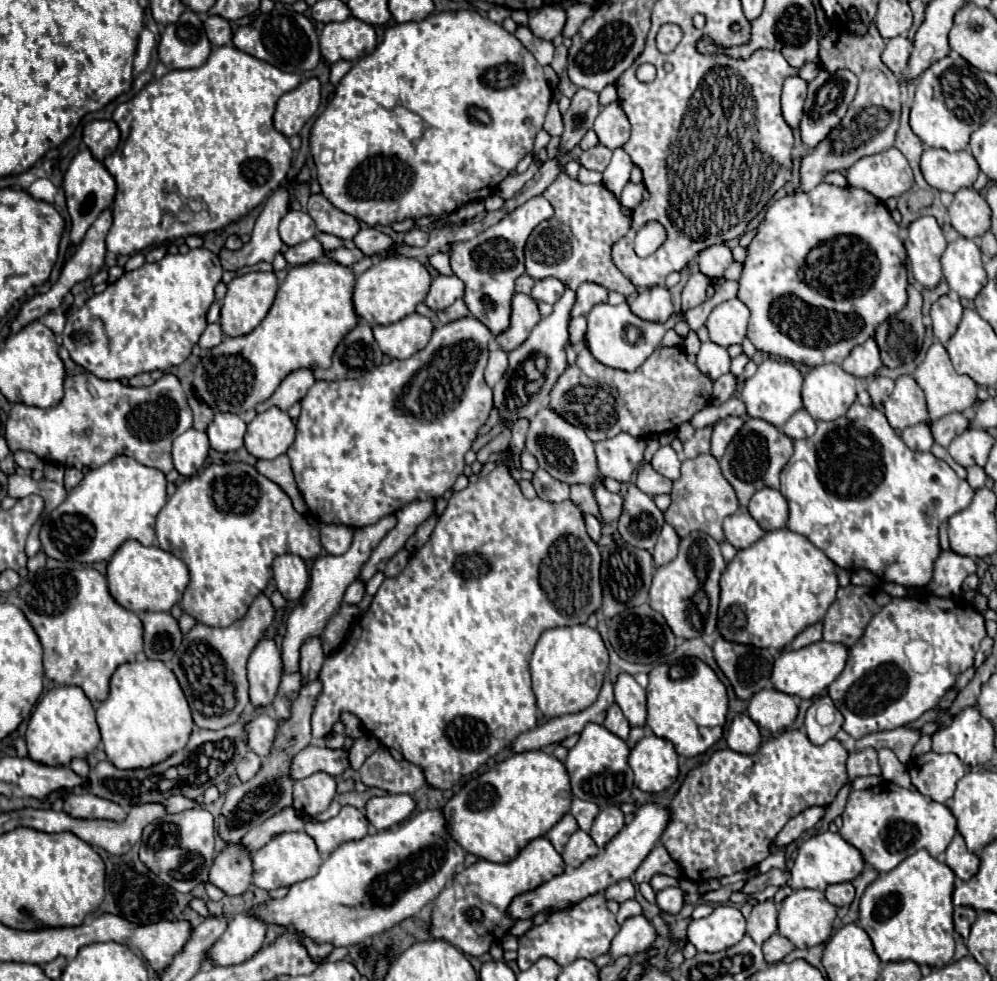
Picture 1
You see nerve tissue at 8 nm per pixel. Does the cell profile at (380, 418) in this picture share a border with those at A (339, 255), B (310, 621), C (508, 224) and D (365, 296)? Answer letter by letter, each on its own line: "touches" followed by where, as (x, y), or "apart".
A: apart
B: touches (374, 522)
C: touches (482, 323)
D: apart

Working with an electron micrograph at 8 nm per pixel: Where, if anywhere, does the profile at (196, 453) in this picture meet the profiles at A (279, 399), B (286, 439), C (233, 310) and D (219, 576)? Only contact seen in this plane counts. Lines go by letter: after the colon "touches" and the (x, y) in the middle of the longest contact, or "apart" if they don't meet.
A: apart
B: apart
C: apart
D: touches (194, 474)

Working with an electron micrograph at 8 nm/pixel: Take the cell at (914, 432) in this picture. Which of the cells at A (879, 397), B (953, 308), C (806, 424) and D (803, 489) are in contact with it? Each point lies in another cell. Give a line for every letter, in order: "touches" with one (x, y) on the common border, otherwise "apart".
A: apart
B: apart
C: apart
D: touches (909, 445)

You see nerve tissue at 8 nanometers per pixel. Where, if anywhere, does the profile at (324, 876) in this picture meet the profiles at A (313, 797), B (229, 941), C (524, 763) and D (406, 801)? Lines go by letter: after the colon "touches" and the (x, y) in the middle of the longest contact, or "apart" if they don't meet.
A: apart
B: touches (255, 919)
C: touches (450, 834)
D: touches (394, 825)

